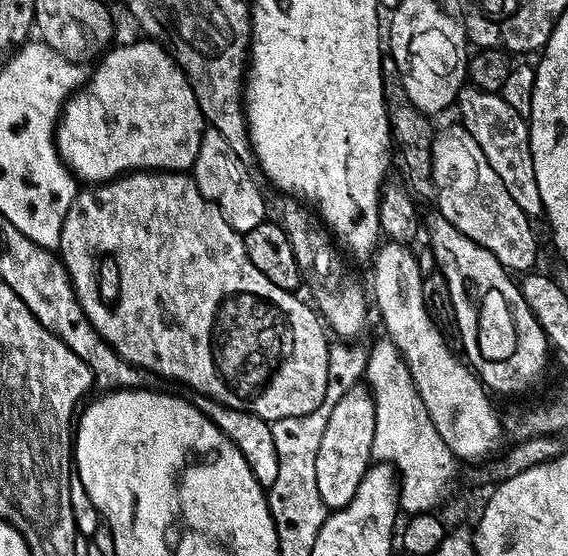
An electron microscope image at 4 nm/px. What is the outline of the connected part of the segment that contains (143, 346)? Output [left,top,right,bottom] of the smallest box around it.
[57,171,330,424]

